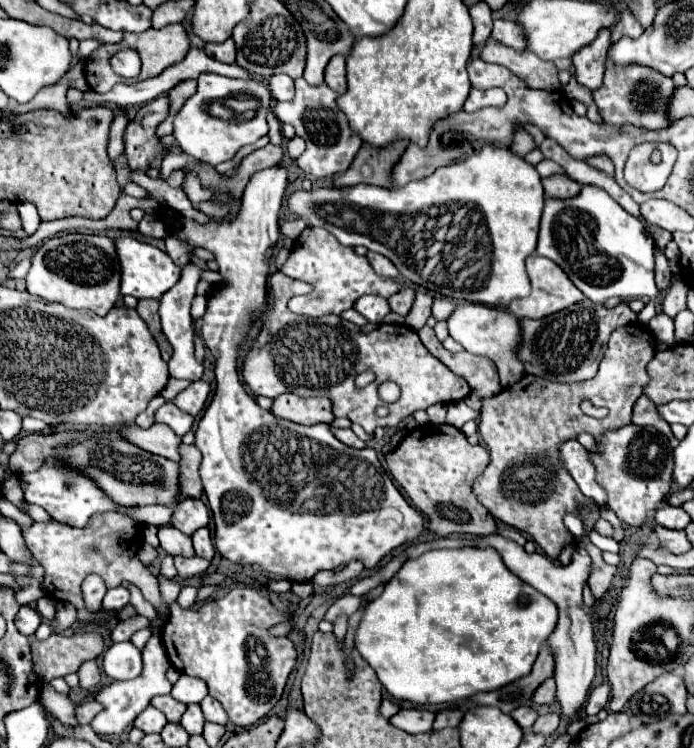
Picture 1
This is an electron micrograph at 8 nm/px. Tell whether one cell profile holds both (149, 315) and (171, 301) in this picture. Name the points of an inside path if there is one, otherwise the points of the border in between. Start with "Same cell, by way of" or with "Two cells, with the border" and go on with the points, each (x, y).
Two cells, with the border (160, 299), (158, 312), (160, 324), (162, 325), (165, 337), (167, 337), (173, 348), (171, 360), (168, 362)

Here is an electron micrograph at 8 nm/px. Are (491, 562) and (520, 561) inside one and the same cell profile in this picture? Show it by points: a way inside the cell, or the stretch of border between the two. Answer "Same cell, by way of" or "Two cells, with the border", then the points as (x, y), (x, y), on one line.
Two cells, with the border (476, 545), (480, 548), (491, 546), (493, 549), (496, 549), (503, 558), (505, 565), (521, 581), (528, 583), (543, 594)

